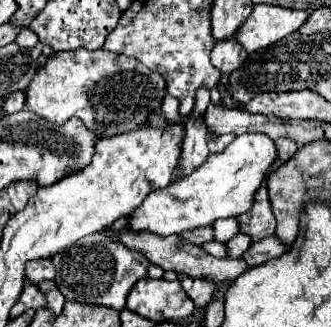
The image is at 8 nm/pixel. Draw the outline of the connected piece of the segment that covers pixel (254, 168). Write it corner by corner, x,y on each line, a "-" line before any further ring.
264,133
238,135
222,153
210,155
196,173
170,183
168,189
158,189
144,199
144,205
132,213
128,229
150,231
156,235
174,235
198,227
212,225
218,219
240,217
254,205
254,195
260,189
266,173
276,163
278,149

